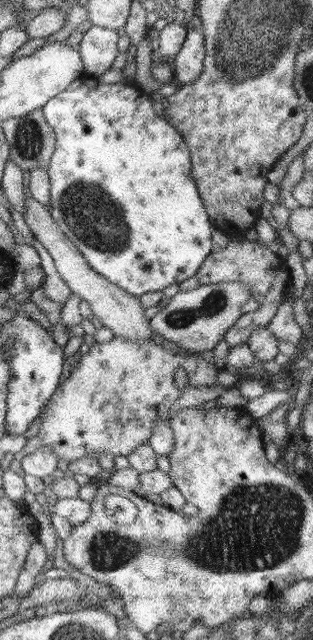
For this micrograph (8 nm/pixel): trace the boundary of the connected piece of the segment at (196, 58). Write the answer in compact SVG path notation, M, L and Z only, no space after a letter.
M188 26L187 38L181 50L170 61L173 67L173 83L193 84L197 76L203 74L203 58L205 58L204 34L201 29Z

